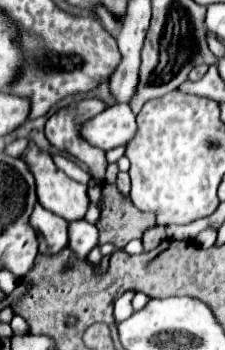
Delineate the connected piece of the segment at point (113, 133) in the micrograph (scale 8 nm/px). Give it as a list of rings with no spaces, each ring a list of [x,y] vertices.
[[[114,104],[82,126],[82,136],[96,148],[112,150],[126,146],[136,136],[138,124],[128,104]]]

